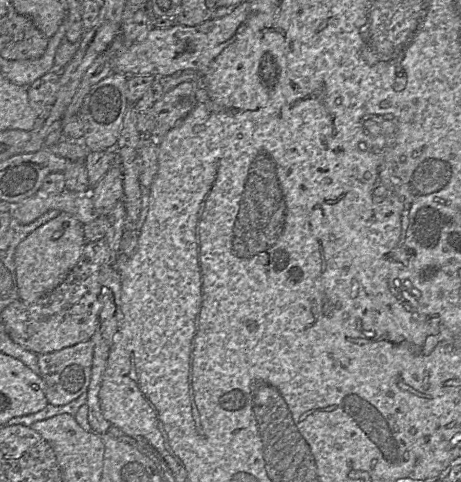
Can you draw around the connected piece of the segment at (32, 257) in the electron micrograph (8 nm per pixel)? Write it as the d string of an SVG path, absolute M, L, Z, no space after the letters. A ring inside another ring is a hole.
M60 212L58 216L30 233L15 251L19 299L27 304L33 304L52 292L75 267L85 243L83 225L65 212Z

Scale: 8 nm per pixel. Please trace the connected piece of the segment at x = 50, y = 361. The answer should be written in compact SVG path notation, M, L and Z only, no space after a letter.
M91 340L78 343L59 351L38 355L40 377L45 384L45 396L49 404L66 405L87 392L92 375L94 344Z

